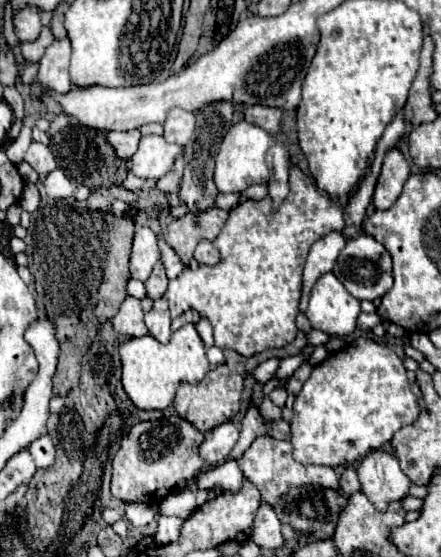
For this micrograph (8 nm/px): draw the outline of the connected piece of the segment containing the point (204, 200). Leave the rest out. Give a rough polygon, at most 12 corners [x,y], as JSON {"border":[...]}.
{"border":[[230,102],[196,112],[194,142],[184,152],[180,200],[190,214],[216,208],[212,180]]}

